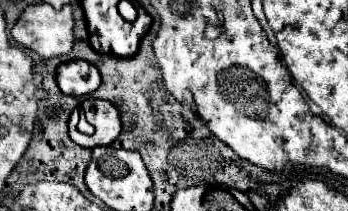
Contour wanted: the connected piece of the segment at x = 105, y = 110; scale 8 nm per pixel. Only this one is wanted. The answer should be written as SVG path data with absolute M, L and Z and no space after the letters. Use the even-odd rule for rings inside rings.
M88 98L82 102L82 110L86 114L86 120L96 128L94 136L82 134L76 124L78 124L78 110L74 110L70 114L68 120L68 130L70 130L70 138L84 148L96 148L96 146L108 146L112 144L118 134L122 132L122 122L118 116L118 110L112 102L106 100L96 100L96 98Z

